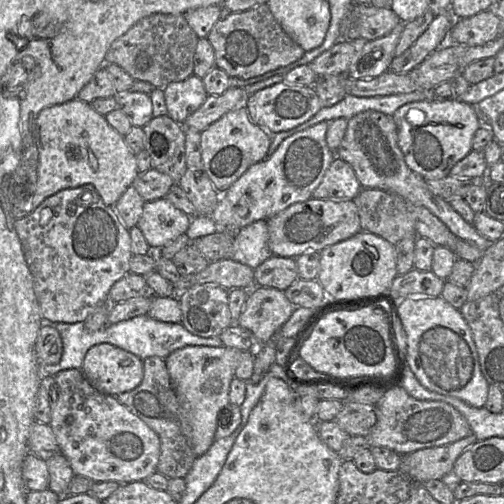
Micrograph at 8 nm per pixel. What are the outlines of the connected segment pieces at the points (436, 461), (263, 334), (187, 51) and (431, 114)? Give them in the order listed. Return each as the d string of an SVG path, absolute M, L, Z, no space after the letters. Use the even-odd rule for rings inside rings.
M471 433L445 446L430 447L401 455L400 469L420 483L427 480L441 480L450 471L457 458L477 441Z
M254 286L249 290L237 324L248 330L257 344L266 344L273 342L273 337L294 309L283 291Z
M154 13L140 19L112 42L105 55L105 63L115 63L134 79L164 89L170 82L182 81L194 74L198 39L184 15Z
M454 98L411 102L401 106L392 117L407 166L424 180L448 176L452 167L473 150L473 138L480 127L473 106Z

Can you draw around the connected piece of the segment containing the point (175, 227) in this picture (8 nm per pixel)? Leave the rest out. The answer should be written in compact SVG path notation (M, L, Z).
M164 197L146 202L136 225L142 231L151 250L159 251L186 233L191 220L192 217Z

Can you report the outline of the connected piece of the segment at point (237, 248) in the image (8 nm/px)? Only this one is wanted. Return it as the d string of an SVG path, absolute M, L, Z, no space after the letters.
M267 220L255 221L235 233L231 259L255 269L271 256Z

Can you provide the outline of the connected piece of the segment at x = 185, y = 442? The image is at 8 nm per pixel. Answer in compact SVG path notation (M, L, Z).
M158 356L148 357L143 360L143 367L144 374L141 383L133 390L115 397L158 435L160 457L157 472L168 479L184 478L197 458L190 446L190 423L184 416L184 411L178 401L165 359Z

